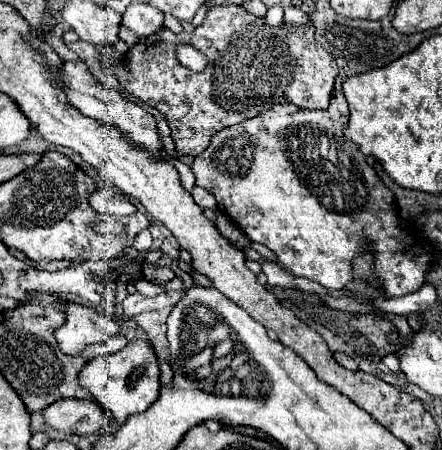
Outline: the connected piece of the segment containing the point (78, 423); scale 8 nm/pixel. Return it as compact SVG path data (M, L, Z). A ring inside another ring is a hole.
M59 400L43 410L47 424L65 434L95 434L107 426L107 412L95 400Z

